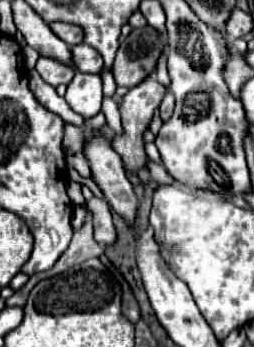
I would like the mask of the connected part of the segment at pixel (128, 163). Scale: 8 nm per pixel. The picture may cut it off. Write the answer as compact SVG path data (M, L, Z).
M148 74L138 86L130 88L122 96L120 116L122 116L122 128L124 128L124 132L116 134L110 144L120 154L122 162L124 162L124 168L126 168L126 176L130 176L130 182L132 182L134 188L140 188L144 184L144 180L140 176L140 172L146 170L146 164L148 164L148 156L144 152L144 132L150 128L154 110L160 106L160 102L162 102L162 98L164 98L166 92L168 92L168 88L164 84L160 84L154 74Z

